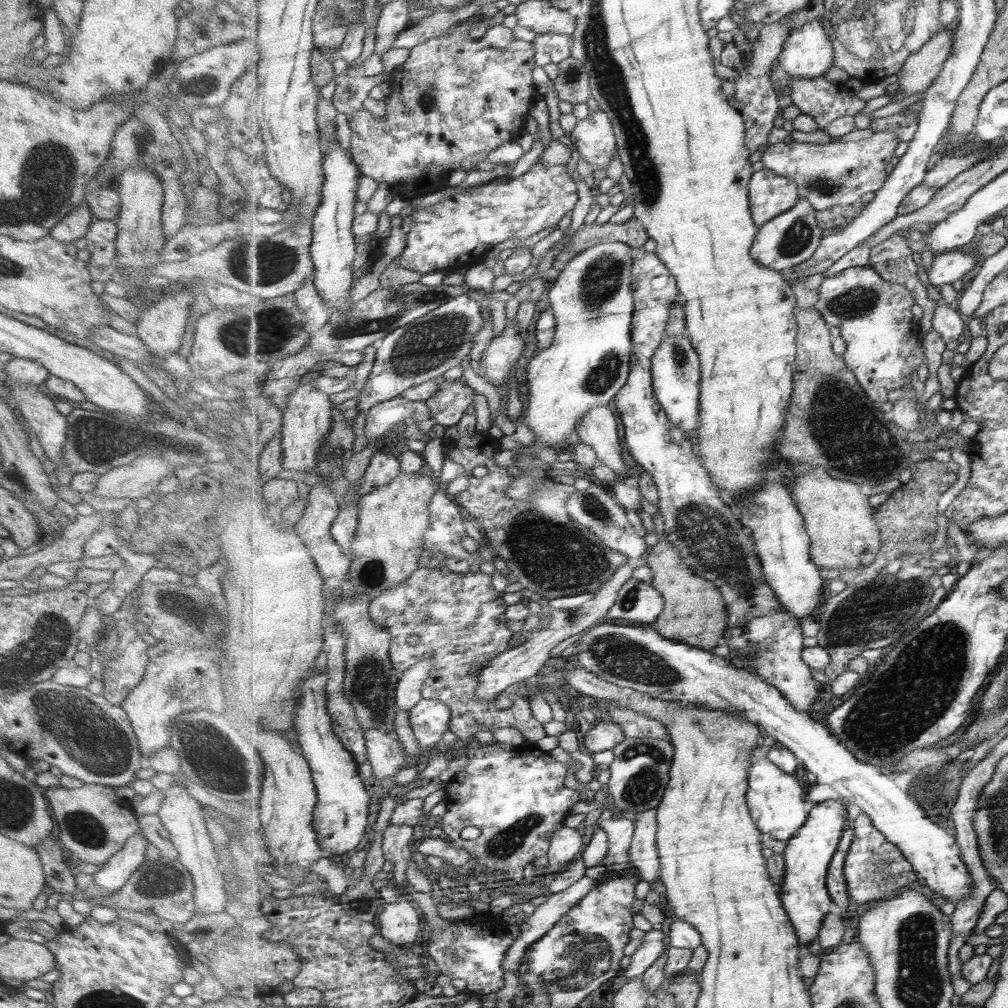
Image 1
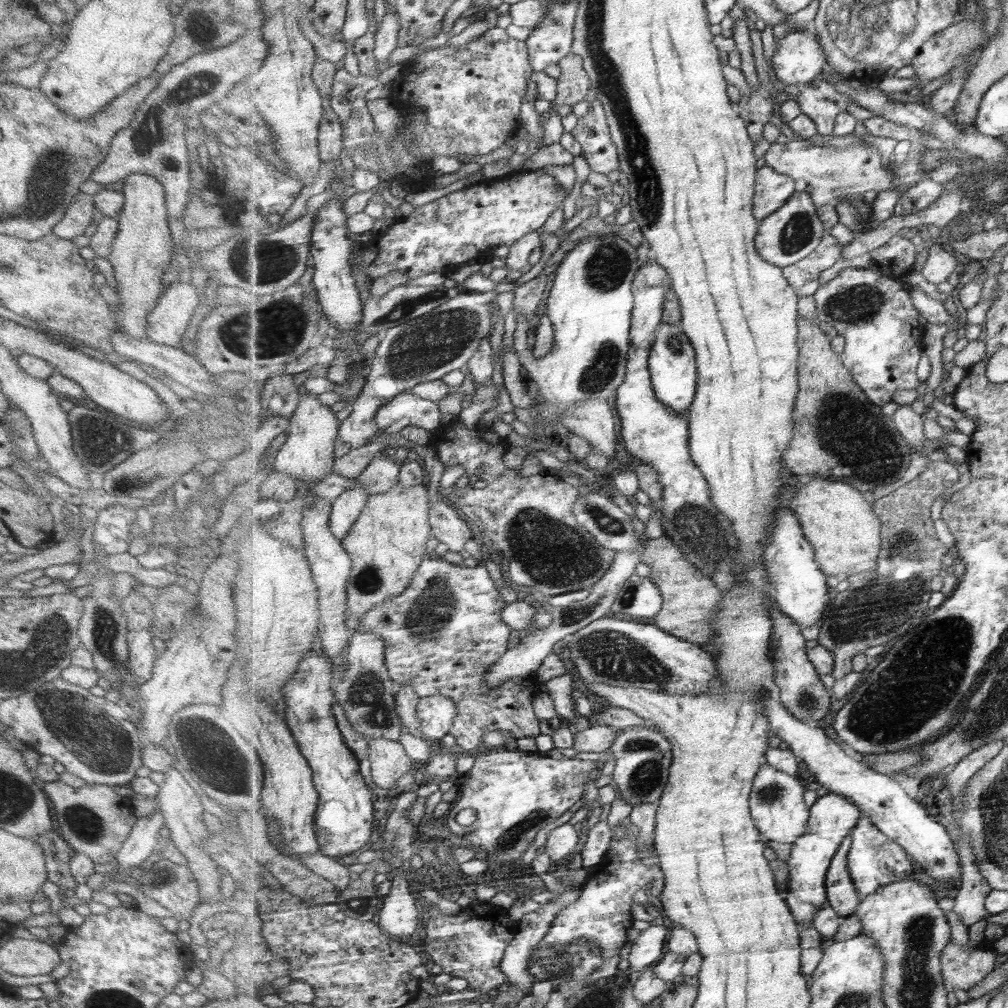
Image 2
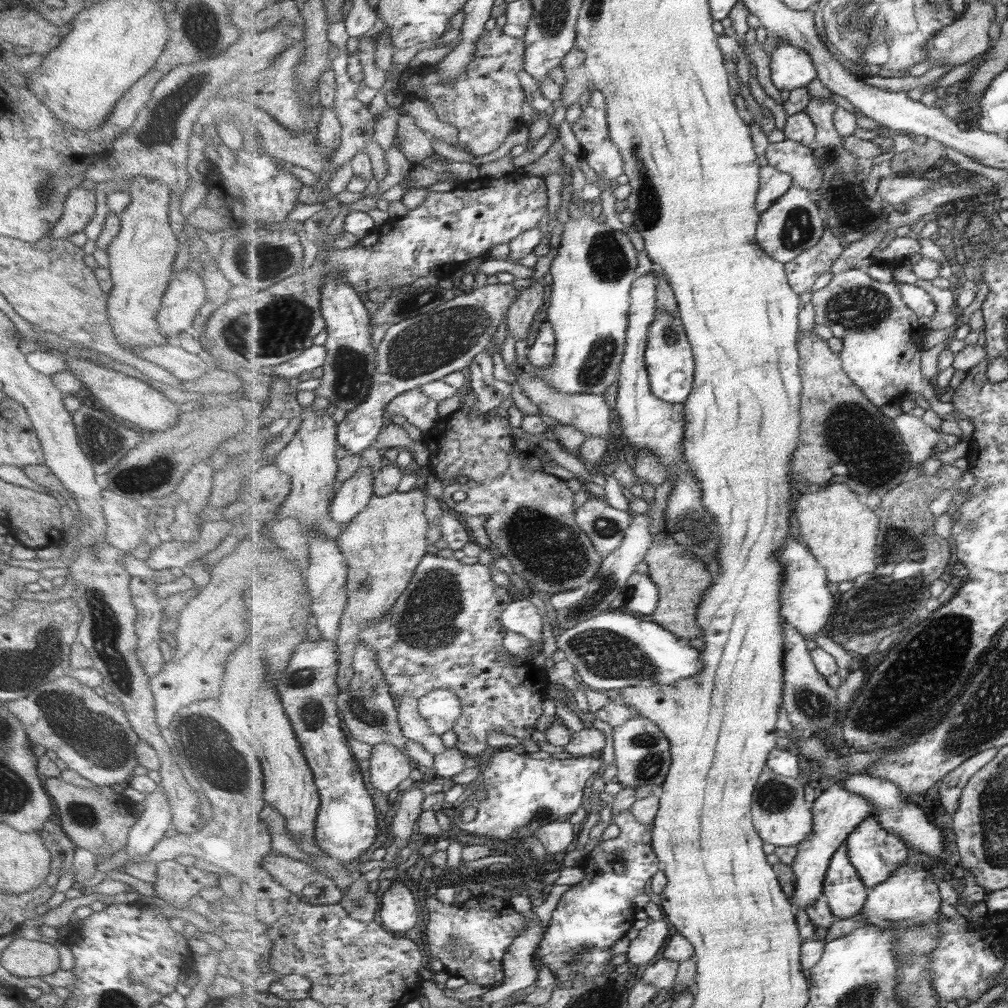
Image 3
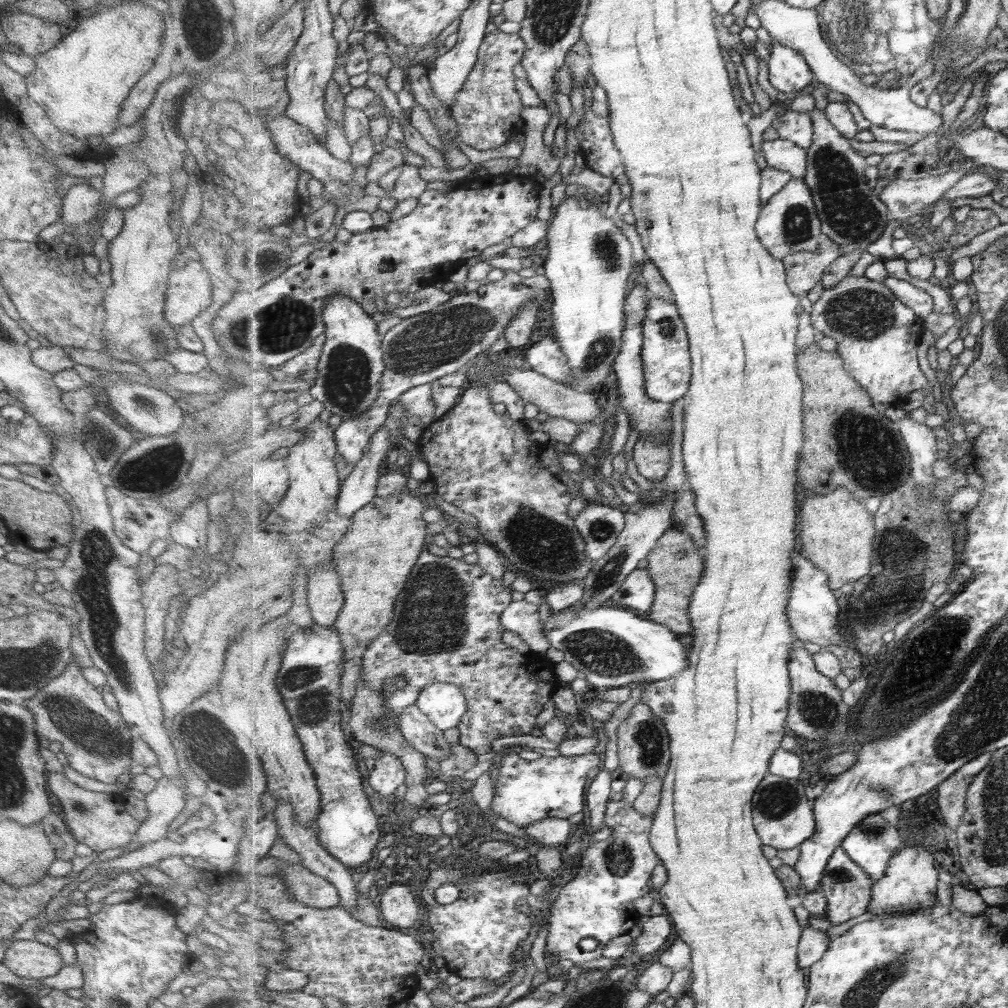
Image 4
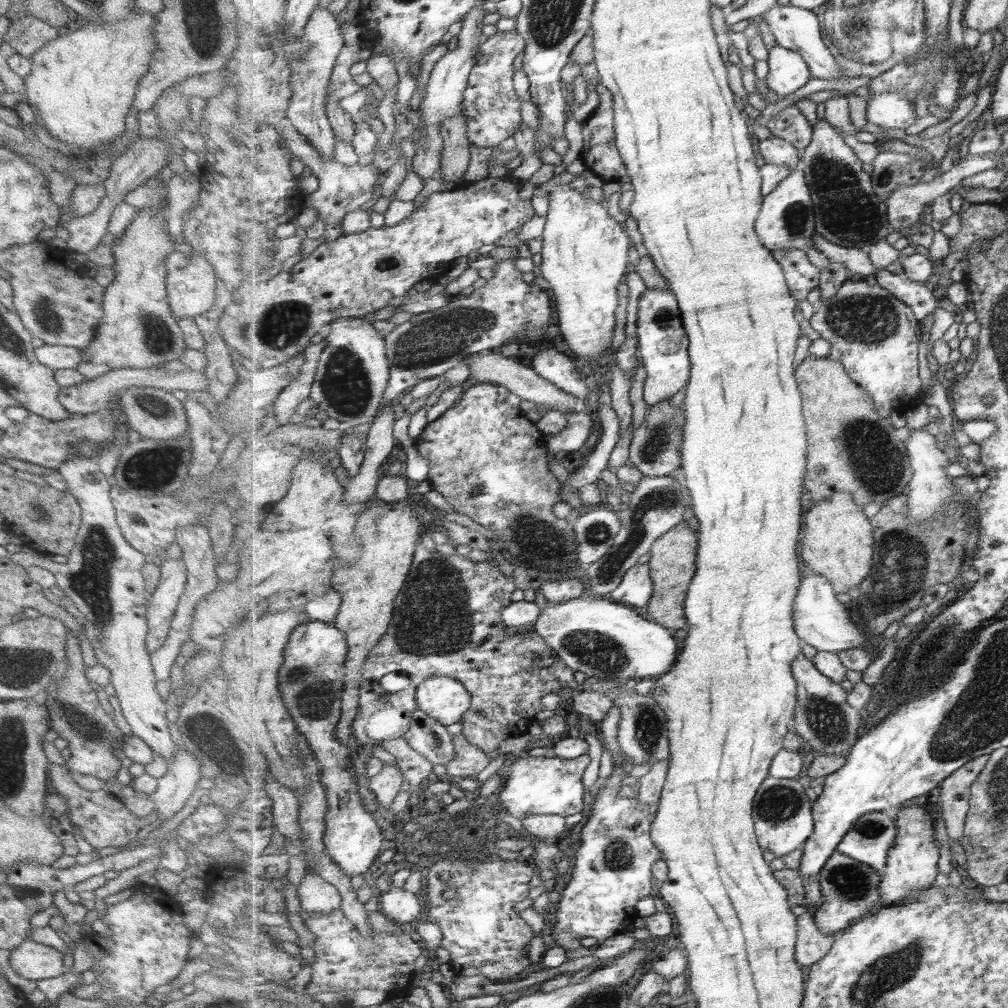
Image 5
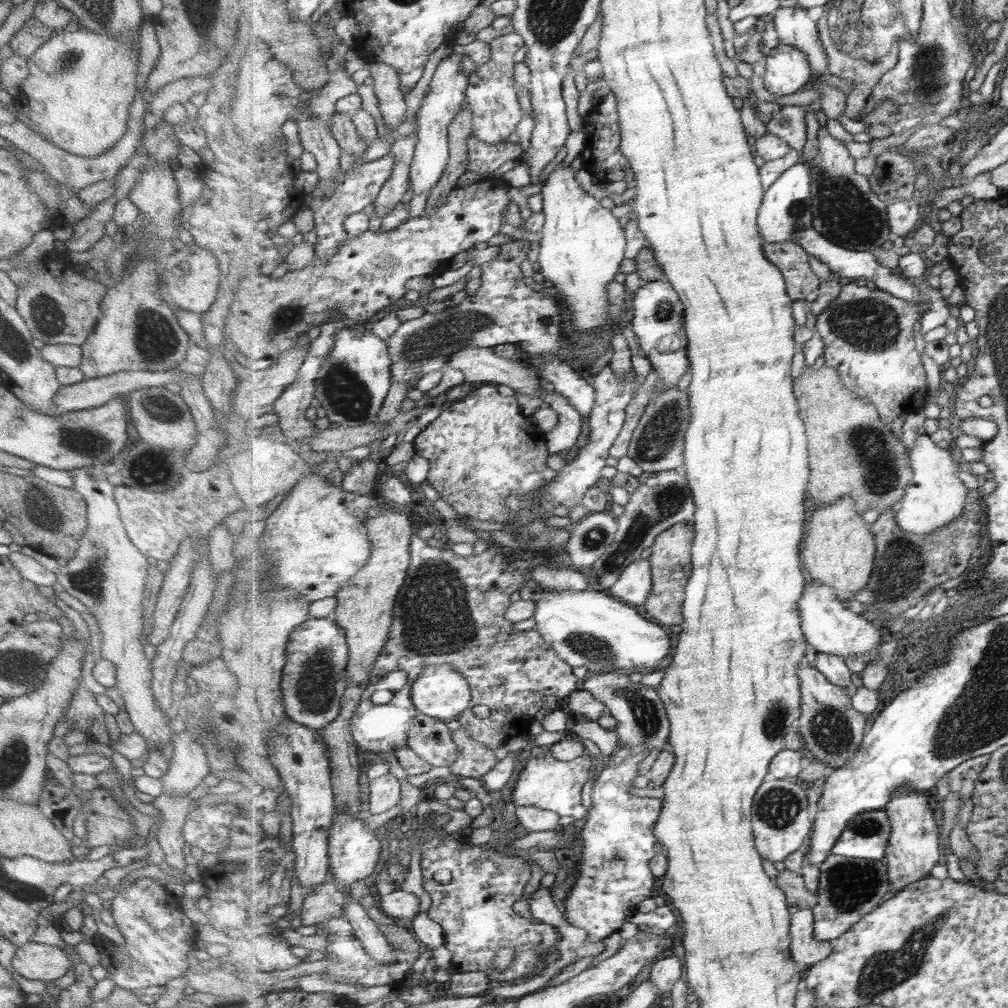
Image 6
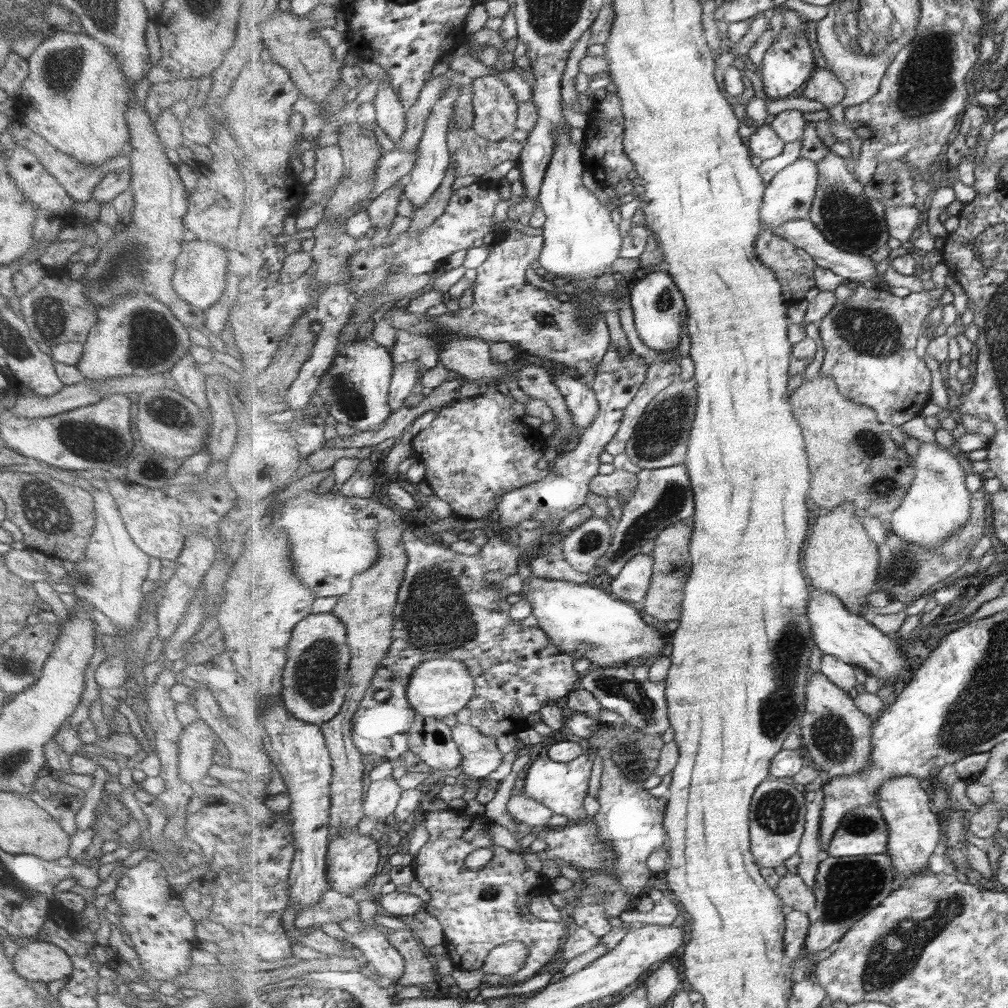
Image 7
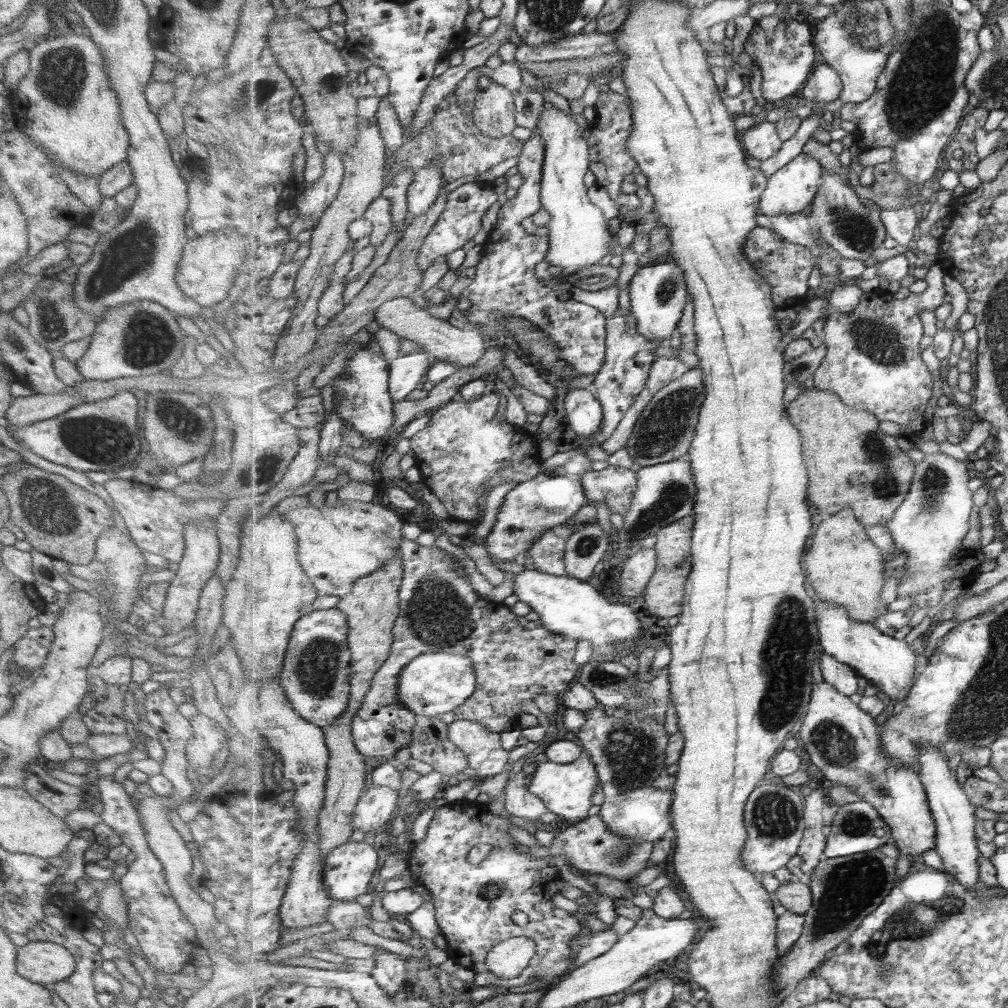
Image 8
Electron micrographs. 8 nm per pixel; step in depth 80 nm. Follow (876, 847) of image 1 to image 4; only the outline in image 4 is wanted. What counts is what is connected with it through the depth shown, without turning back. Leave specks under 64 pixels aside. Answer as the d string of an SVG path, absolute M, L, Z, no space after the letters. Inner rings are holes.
M881 814L864 818L844 841L843 849L876 881L887 873L889 861L903 850L899 825L885 820Z

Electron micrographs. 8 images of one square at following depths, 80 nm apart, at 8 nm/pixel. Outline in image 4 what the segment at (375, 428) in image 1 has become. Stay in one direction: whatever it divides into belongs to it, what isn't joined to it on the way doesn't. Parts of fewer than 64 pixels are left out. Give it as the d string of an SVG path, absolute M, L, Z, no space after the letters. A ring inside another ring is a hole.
M424 384L409 389L405 394L401 395L399 402L405 407L408 416L419 416L421 420L421 429L428 427L434 423L440 416L440 411L433 401L431 403L434 384Z

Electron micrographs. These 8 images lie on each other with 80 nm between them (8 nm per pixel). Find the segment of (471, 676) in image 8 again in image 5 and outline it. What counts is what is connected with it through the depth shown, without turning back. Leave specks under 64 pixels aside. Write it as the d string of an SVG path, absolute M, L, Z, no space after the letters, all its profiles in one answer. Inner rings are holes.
M435 675L416 690L418 709L443 726L462 722L472 706L472 694L461 679Z

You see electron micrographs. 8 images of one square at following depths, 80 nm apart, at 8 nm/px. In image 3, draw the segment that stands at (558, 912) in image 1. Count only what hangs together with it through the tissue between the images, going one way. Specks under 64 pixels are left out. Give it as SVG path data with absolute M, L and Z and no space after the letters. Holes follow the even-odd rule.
M513 896L513 906L528 918L528 929L516 938L508 953L504 956L505 979L491 988L477 1003L493 1004L493 1002L509 998L517 991L523 991L535 984L537 980L536 952L537 944L542 941L543 924L533 910L527 908L523 896Z

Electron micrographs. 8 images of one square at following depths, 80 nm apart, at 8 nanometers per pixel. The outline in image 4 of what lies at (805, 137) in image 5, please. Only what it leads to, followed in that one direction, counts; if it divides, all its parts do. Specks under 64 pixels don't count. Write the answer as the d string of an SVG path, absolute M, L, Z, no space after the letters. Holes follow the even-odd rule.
M787 109L773 123L778 136L797 143L797 146L811 148L814 141L814 124L810 114Z

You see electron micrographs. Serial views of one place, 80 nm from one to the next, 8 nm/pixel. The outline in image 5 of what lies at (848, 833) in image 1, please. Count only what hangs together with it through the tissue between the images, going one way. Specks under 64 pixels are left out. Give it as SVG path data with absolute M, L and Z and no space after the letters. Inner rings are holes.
M839 850L829 858L829 862L818 874L825 900L816 908L814 919L818 929L829 935L838 935L863 919L867 912L874 910L882 900L880 884L884 874L855 858L850 858Z

